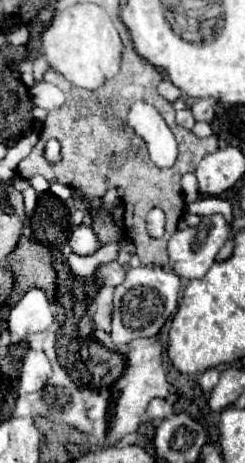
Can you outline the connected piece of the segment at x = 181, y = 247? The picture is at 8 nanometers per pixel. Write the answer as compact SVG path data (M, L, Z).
M218 215L204 217L202 227L196 225L196 227L176 231L168 241L170 269L182 279L202 279L208 273L208 269L214 265L216 255L220 247L226 243L226 239L228 239L228 223L224 221L224 217L218 217Z

